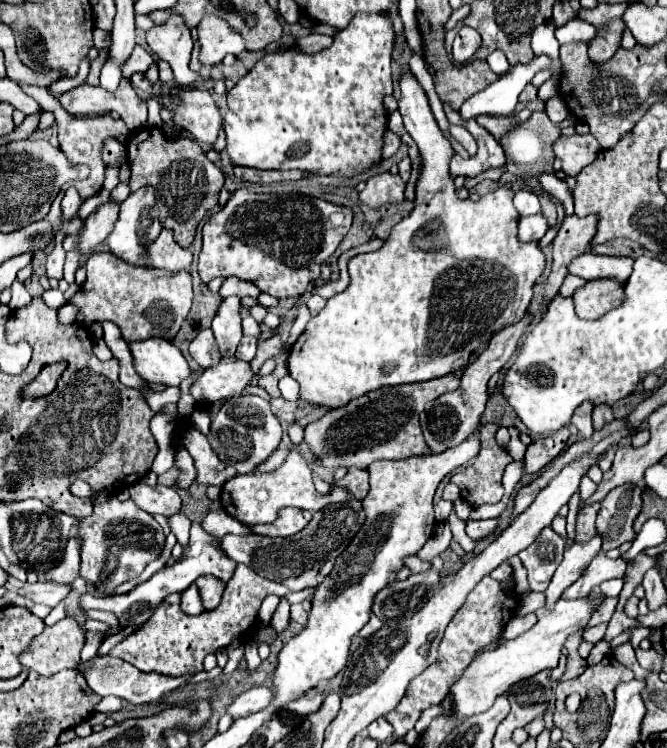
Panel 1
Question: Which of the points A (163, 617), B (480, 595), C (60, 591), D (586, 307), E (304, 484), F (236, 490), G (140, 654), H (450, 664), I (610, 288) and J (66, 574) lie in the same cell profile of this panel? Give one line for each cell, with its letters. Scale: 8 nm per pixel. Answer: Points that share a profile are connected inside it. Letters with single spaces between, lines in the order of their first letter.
A G
B H
C
D I
E F
J

